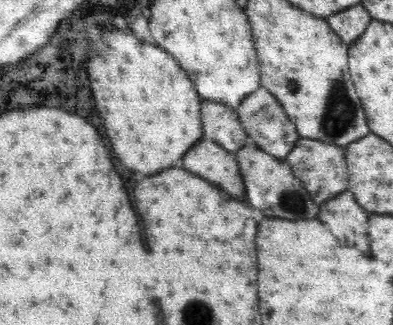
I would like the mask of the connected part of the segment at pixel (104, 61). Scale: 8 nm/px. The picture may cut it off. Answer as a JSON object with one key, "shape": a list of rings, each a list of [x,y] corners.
{"shape":[[[104,27],[100,37],[108,47],[100,53],[110,55],[90,55],[86,73],[96,107],[104,117],[112,151],[126,169],[140,169],[140,173],[160,169],[160,165],[176,165],[176,157],[184,153],[184,145],[192,145],[192,141],[203,137],[201,98],[192,80],[165,49],[140,41],[124,29]]]}

